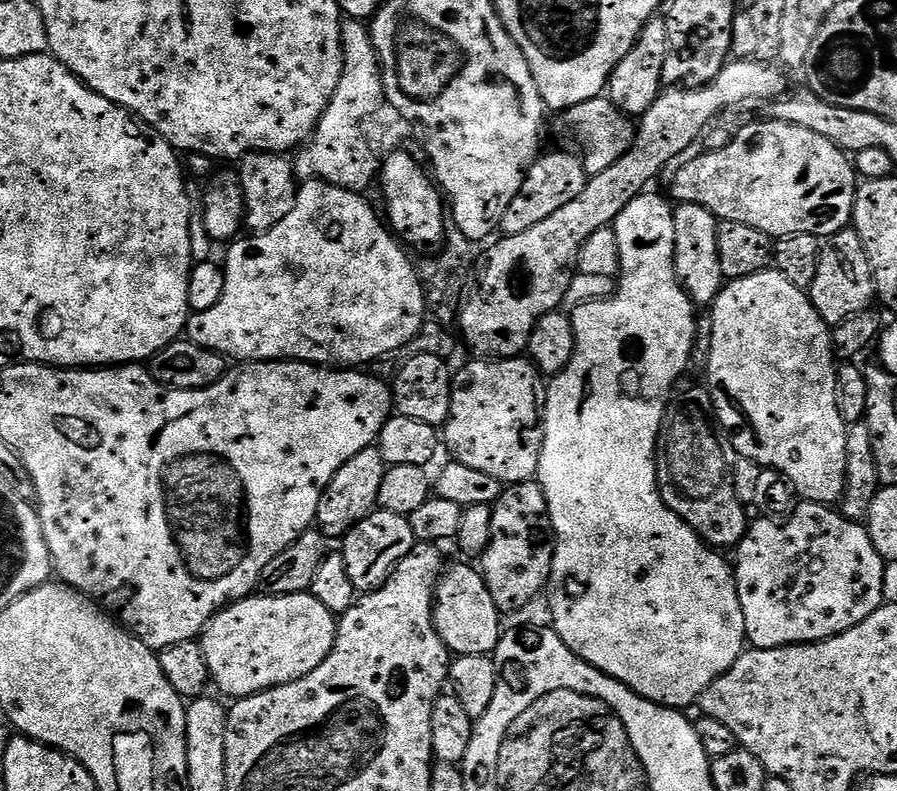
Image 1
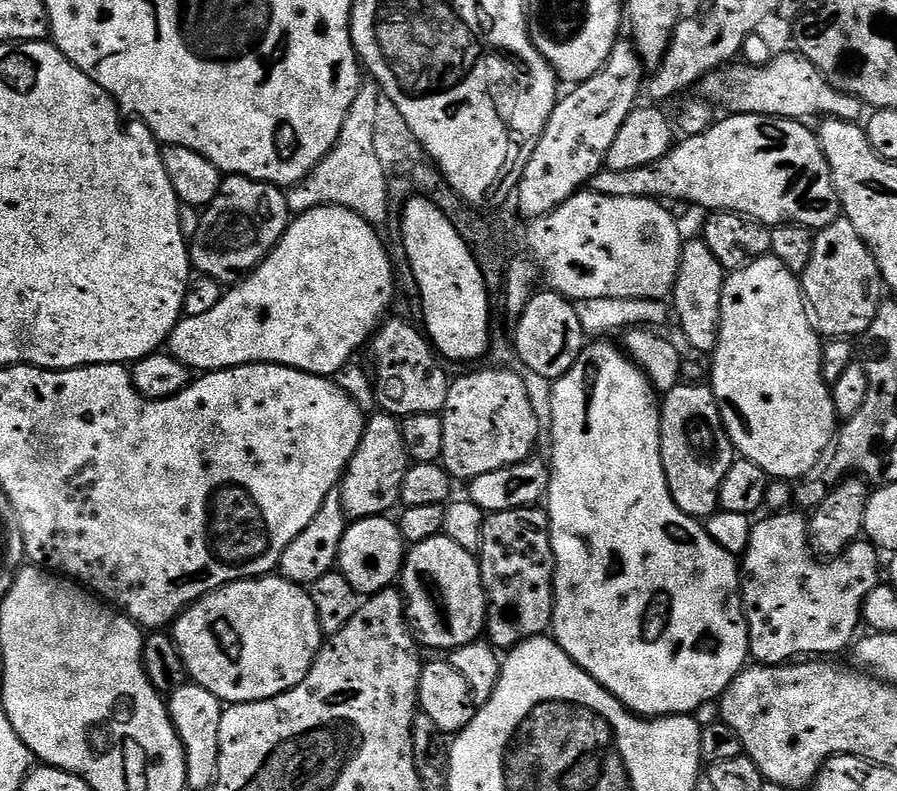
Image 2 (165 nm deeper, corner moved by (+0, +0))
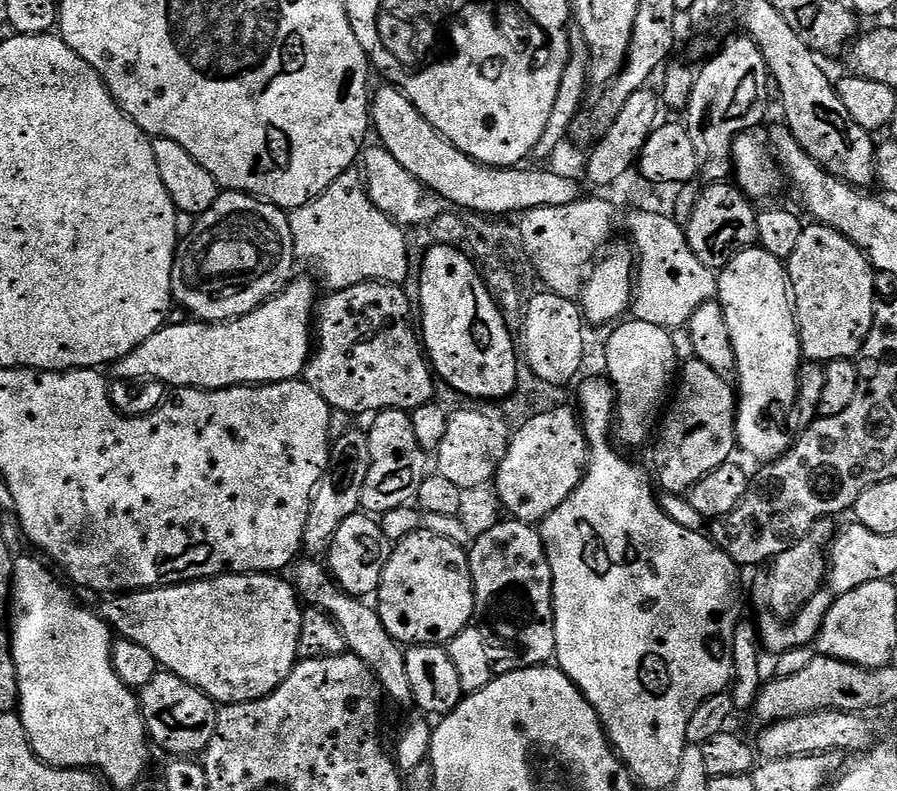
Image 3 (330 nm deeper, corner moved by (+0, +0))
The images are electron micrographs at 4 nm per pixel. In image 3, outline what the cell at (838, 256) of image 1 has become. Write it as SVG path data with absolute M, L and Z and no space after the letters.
M809 223L794 254L786 261L792 303L796 306L796 324L800 327L800 351L808 362L852 360L859 356L864 340L870 334L876 309L876 278L867 256L838 230L825 224Z

